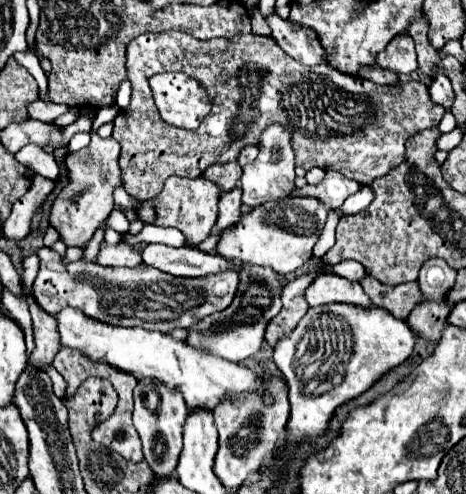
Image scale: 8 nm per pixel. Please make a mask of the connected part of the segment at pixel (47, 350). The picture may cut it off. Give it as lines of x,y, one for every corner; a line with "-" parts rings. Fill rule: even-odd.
29,296
29,308
33,316
33,338
35,338
35,348
29,354
29,364
43,370
53,362
55,354
61,350
61,342
57,342
57,320
51,318
47,312
43,312
33,300
33,296

